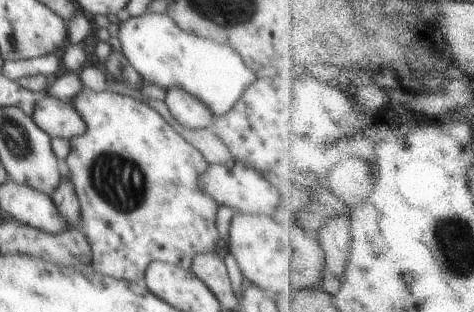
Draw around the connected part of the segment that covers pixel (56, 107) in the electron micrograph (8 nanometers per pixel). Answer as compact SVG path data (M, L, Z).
M40 94L36 110L31 114L36 126L49 137L74 138L87 131L87 124L76 107L65 100Z

